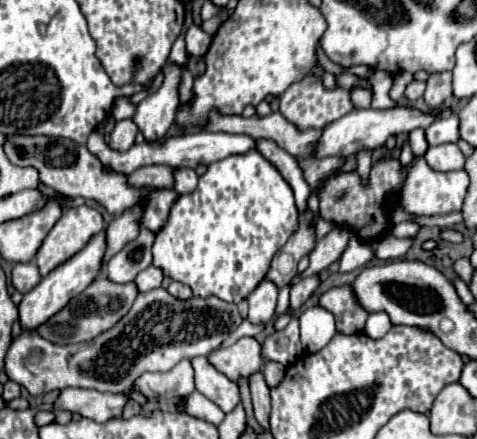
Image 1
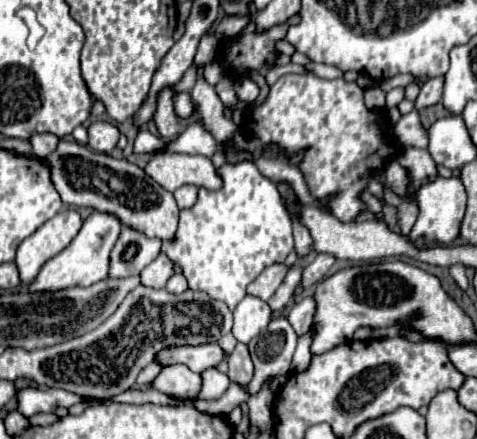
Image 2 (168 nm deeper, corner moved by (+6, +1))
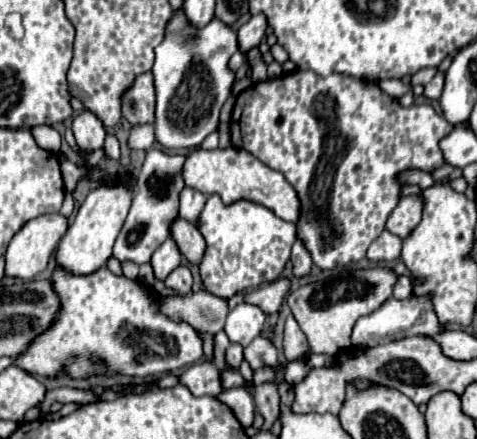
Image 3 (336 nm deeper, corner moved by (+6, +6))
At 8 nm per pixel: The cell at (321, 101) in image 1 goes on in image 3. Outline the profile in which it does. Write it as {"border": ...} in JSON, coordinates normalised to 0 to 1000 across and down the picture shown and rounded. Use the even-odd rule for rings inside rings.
{"border":[[[618,162],[618,166],[602,166],[593,175],[581,175],[581,180],[560,180],[560,185],[547,185],[547,189],[530,189],[522,203],[514,203],[497,221],[488,257],[484,257],[484,326],[501,339],[522,344],[526,353],[535,353],[543,367],[551,367],[568,385],[589,390],[597,399],[597,408],[618,426],[627,453],[631,453],[631,503],[623,508],[627,540],[639,549],[639,563],[648,567],[648,576],[656,585],[656,599],[673,613],[698,613],[706,604],[727,604],[727,599],[740,599],[740,595],[753,595],[753,590],[765,585],[765,572],[769,572],[774,554],[786,540],[795,540],[795,531],[807,522],[807,503],[811,503],[816,485],[828,476],[828,467],[836,458],[836,421],[828,412],[832,394],[845,390],[845,385],[904,390],[904,385],[929,376],[929,358],[925,358],[925,344],[920,344],[920,317],[933,312],[933,303],[941,303],[941,294],[945,294],[945,280],[937,280],[925,262],[916,262],[904,239],[845,244],[828,221],[816,221],[786,189],[761,189],[757,180],[715,171],[715,166],[673,175],[656,162]]]}

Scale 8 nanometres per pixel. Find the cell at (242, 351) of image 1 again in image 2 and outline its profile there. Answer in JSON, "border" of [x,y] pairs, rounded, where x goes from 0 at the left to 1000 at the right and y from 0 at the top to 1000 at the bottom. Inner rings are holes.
{"border":[[[421,784],[421,788],[371,788],[354,797],[338,797],[329,806],[329,825],[338,834],[358,834],[358,829],[388,829],[405,847],[426,847],[434,838],[455,834],[472,815],[468,797],[459,784]]]}

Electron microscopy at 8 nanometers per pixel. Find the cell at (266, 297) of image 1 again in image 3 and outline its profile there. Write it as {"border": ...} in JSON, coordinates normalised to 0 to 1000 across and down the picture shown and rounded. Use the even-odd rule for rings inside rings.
{"border":[[[501,690],[476,718],[472,759],[484,781],[518,790],[551,754],[551,740],[556,740],[556,713],[539,695]]]}

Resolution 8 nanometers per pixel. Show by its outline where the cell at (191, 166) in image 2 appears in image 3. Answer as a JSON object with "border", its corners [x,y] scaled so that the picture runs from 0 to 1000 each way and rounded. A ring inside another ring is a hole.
{"border":[[[476,335],[476,339],[451,339],[451,344],[430,344],[430,339],[392,344],[379,403],[392,426],[405,426],[430,444],[459,440],[472,462],[497,458],[497,449],[522,449],[522,458],[539,458],[564,472],[589,499],[610,503],[618,513],[627,508],[631,458],[614,421],[606,421],[606,412],[589,394],[581,394],[577,385],[564,385],[556,371],[539,367],[539,358],[530,358],[526,349],[514,349],[514,339]]]}

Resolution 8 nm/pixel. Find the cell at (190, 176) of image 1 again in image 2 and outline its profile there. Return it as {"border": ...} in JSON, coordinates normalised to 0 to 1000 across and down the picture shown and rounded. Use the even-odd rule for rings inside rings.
{"border":[[[379,424],[363,437],[375,478],[388,478],[388,474],[405,469],[405,460],[413,460],[413,433],[417,433],[413,424]]]}

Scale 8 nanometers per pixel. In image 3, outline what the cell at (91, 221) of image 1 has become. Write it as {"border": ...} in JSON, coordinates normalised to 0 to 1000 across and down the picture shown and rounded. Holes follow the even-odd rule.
{"border":[[[128,485],[86,490],[86,494],[69,499],[69,503],[57,503],[52,517],[27,540],[27,549],[15,563],[15,576],[10,576],[10,595],[15,595],[10,626],[15,631],[40,631],[40,636],[52,636],[52,640],[61,640],[73,626],[82,626],[99,608],[103,585],[115,572],[115,563],[128,549],[128,540],[136,535],[140,517],[145,517],[145,503]]]}

